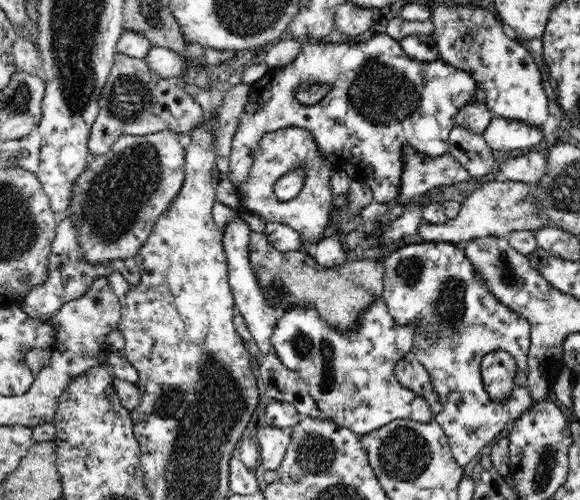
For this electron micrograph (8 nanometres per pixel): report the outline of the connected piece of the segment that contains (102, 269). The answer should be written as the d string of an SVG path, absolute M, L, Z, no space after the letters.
M72 215L66 216L63 221L55 226L55 238L52 242L51 252L46 281L42 285L34 286L20 304L23 313L37 323L49 323L52 316L55 316L66 302L83 296L96 277L109 275L111 272L119 272L132 286L137 286L141 280L141 271L134 257L113 258L113 260L107 260L101 264L91 264L82 255L78 232Z

